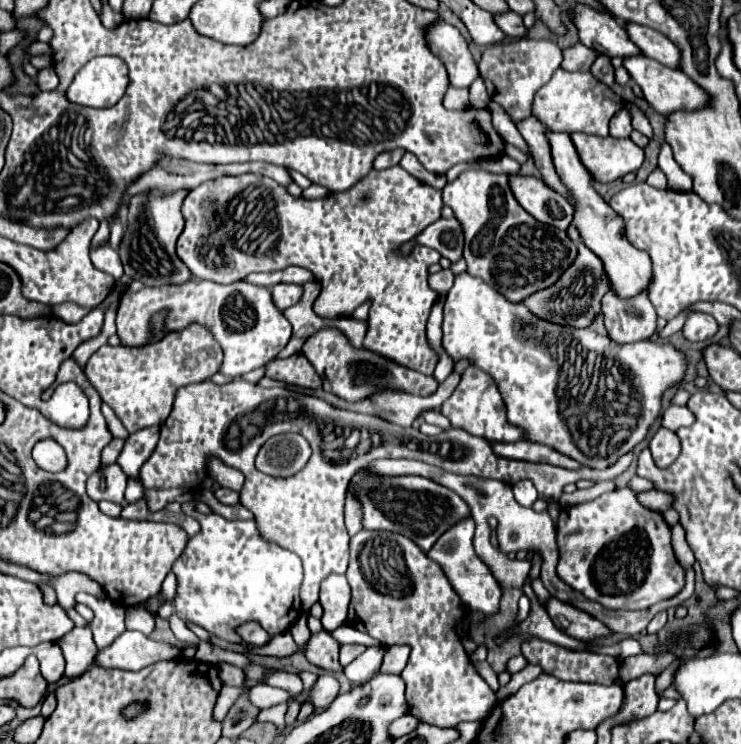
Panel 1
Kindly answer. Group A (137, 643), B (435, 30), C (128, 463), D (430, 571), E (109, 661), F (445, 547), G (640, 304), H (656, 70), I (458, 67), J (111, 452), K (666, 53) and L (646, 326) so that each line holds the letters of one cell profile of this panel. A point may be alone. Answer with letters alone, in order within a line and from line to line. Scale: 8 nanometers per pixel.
A E
B I
C
D
F
G L
H
J
K

